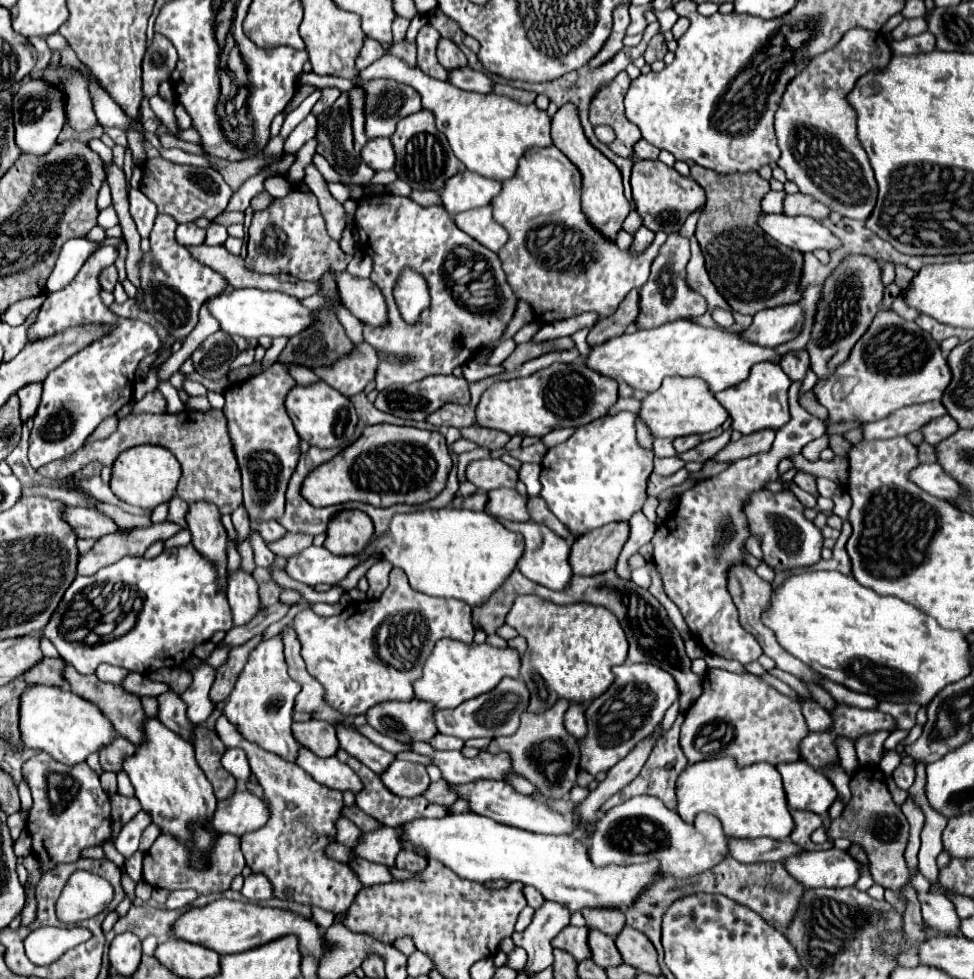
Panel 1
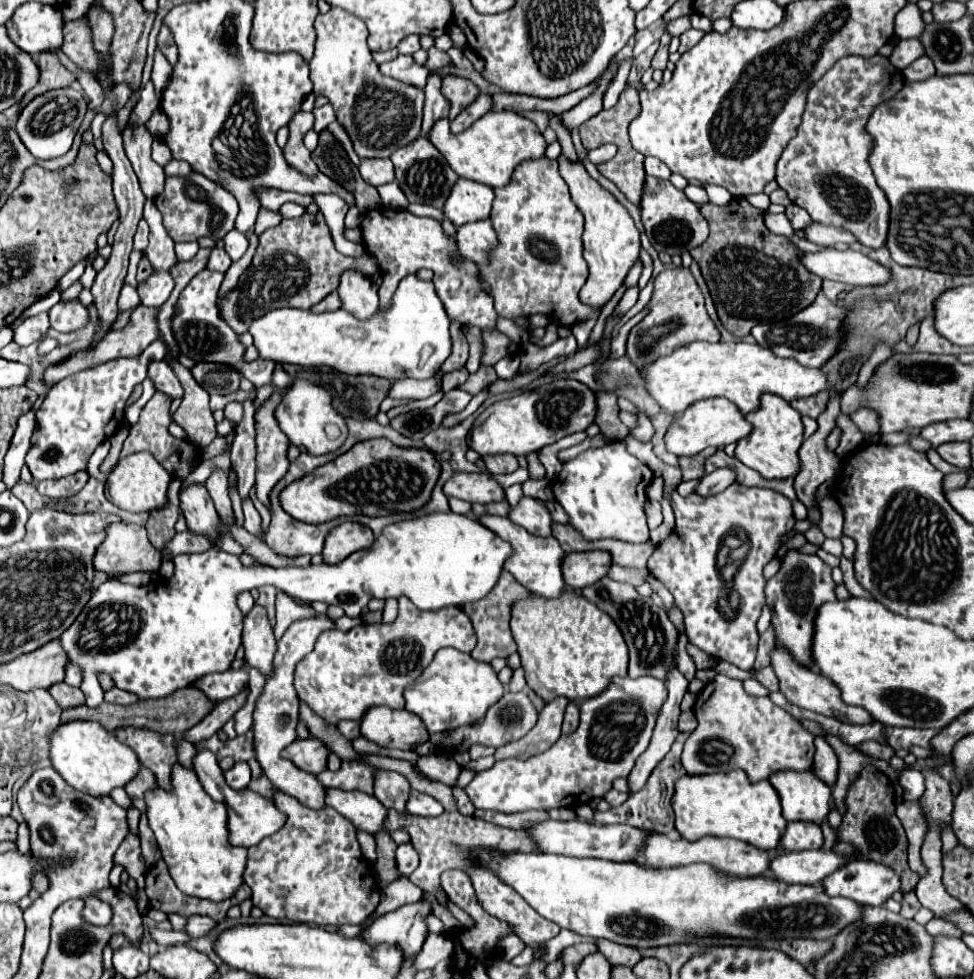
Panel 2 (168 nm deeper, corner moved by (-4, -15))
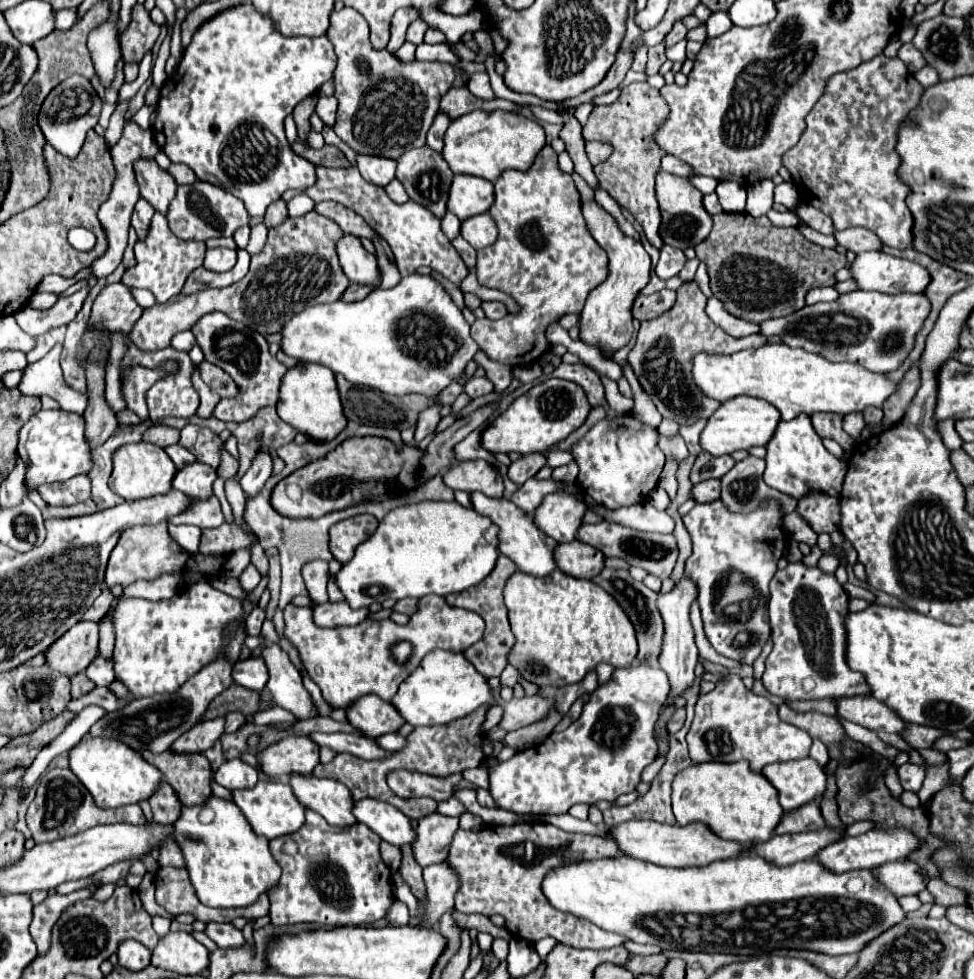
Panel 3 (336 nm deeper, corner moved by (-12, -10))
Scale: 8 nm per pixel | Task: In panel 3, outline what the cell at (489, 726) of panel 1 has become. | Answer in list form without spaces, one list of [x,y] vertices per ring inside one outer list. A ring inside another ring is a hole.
[[[524,696],[524,698],[512,698],[508,702],[500,700],[500,706],[504,710],[504,716],[498,728],[502,728],[504,732],[512,732],[542,720],[548,714],[548,710],[554,706],[554,702],[550,698]]]

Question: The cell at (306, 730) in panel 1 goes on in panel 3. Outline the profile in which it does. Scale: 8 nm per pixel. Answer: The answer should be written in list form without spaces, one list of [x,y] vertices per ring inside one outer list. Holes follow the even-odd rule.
[[[308,736],[284,738],[258,754],[262,770],[272,778],[282,778],[292,772],[312,774],[320,764],[320,746]]]

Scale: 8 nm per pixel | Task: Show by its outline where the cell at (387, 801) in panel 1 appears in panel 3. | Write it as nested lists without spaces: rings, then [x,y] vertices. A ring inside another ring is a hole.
[[[546,822],[484,826],[482,830],[458,828],[446,858],[448,866],[456,870],[456,876],[460,876],[460,890],[456,892],[454,908],[464,914],[500,914],[506,918],[506,928],[528,942],[552,936],[558,942],[574,948],[598,950],[620,946],[626,940],[624,936],[604,932],[586,920],[554,910],[540,892],[544,874],[554,866],[592,858],[616,858],[620,854],[622,852],[614,840],[588,834],[570,834]]]

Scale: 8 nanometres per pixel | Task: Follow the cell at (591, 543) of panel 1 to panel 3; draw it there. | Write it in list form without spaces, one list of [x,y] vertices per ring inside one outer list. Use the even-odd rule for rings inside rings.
[[[574,540],[570,544],[558,544],[554,556],[562,572],[582,580],[592,580],[604,570],[604,554],[580,540]]]

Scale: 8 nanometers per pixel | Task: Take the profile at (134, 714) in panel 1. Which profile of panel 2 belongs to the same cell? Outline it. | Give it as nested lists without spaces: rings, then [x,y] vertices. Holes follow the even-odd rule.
[[[124,729],[116,731],[116,739],[138,755],[140,763],[156,775],[156,781],[162,789],[172,791],[170,773],[178,763],[174,735],[162,735],[148,729]]]

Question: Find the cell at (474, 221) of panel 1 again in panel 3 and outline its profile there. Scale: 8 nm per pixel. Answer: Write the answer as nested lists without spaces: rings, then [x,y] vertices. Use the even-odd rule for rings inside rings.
[[[480,214],[480,216],[472,216],[472,218],[464,220],[460,234],[466,238],[466,242],[474,250],[480,250],[480,248],[494,244],[494,240],[498,236],[498,228],[490,214]]]

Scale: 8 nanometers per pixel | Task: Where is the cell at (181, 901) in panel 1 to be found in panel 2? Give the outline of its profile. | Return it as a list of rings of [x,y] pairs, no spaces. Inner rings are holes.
[[[188,917],[186,933],[188,933],[190,937],[204,937],[204,935],[208,935],[214,927],[216,927],[216,921],[214,921],[214,919],[208,919],[208,917]]]

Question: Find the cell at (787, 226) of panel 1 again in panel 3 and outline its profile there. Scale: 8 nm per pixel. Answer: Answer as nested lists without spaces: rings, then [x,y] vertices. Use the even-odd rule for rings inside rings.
[[[860,252],[848,266],[860,290],[878,290],[886,294],[924,292],[930,274],[916,262],[896,258],[884,252]]]

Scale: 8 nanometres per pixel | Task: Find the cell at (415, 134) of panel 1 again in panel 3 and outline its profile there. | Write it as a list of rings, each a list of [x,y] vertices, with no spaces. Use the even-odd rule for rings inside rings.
[[[422,146],[422,148],[416,148],[416,150],[408,150],[408,154],[402,154],[398,158],[396,178],[404,184],[410,200],[426,206],[438,218],[444,216],[446,200],[448,200],[448,190],[450,190],[454,174],[452,174],[448,162],[444,162],[444,156],[440,152],[428,150],[428,146]]]

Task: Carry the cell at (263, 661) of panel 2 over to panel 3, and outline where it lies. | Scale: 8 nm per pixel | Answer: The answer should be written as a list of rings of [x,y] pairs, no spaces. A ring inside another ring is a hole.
[[[264,644],[262,656],[268,666],[268,690],[278,706],[290,710],[296,718],[306,720],[318,716],[316,706],[302,684],[302,676],[296,666],[290,662],[288,654],[278,644]]]

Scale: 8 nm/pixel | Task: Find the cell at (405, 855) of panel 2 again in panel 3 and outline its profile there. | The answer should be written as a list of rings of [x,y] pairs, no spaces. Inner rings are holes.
[[[434,812],[412,822],[412,828],[416,830],[416,842],[412,842],[412,852],[416,862],[420,862],[420,866],[424,868],[444,862],[452,836],[458,828],[458,818],[440,816],[438,812]]]

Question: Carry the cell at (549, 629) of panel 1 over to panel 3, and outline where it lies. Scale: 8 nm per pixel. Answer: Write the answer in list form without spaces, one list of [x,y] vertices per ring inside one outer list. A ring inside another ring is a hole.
[[[556,570],[552,578],[532,578],[524,572],[516,572],[506,584],[504,600],[508,606],[512,632],[516,636],[508,662],[520,670],[524,680],[530,680],[538,686],[566,686],[582,682],[584,676],[596,670],[596,666],[602,662],[612,664],[614,668],[628,668],[636,658],[638,650],[632,622],[620,604],[592,580],[578,580],[562,574],[560,570]]]

